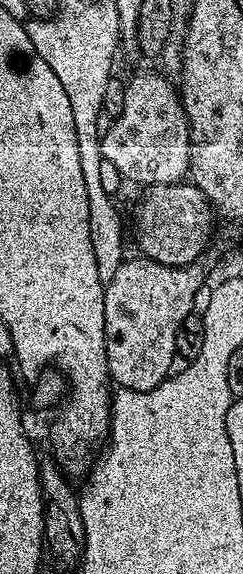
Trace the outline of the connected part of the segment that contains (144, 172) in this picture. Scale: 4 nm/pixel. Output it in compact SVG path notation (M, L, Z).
M139 72L123 89L125 106L119 116L106 125L101 136L103 158L113 162L122 179L146 186L149 184L177 184L188 175L191 166L191 129L187 126L187 116L183 112L180 93L159 72Z

